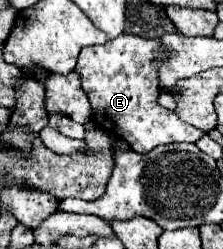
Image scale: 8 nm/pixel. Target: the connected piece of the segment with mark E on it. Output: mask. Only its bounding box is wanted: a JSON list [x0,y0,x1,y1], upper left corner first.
[77,33,205,153]

